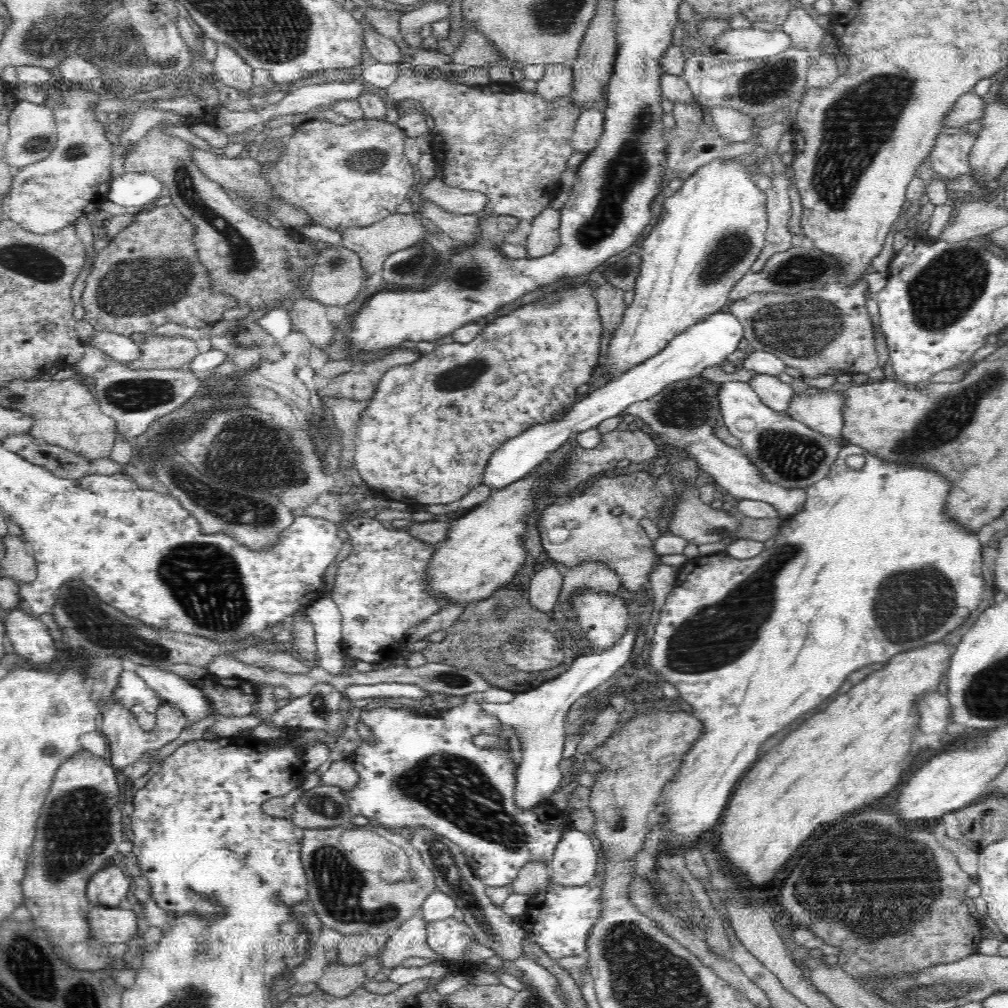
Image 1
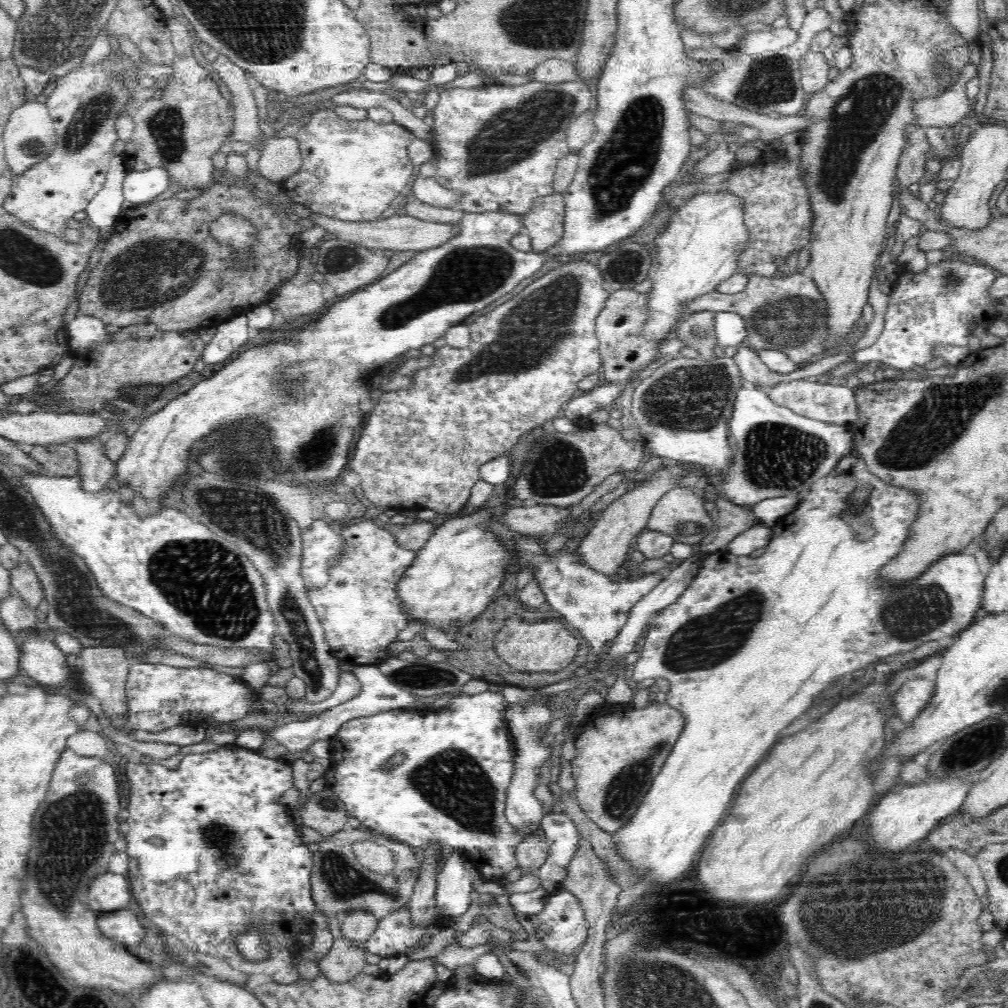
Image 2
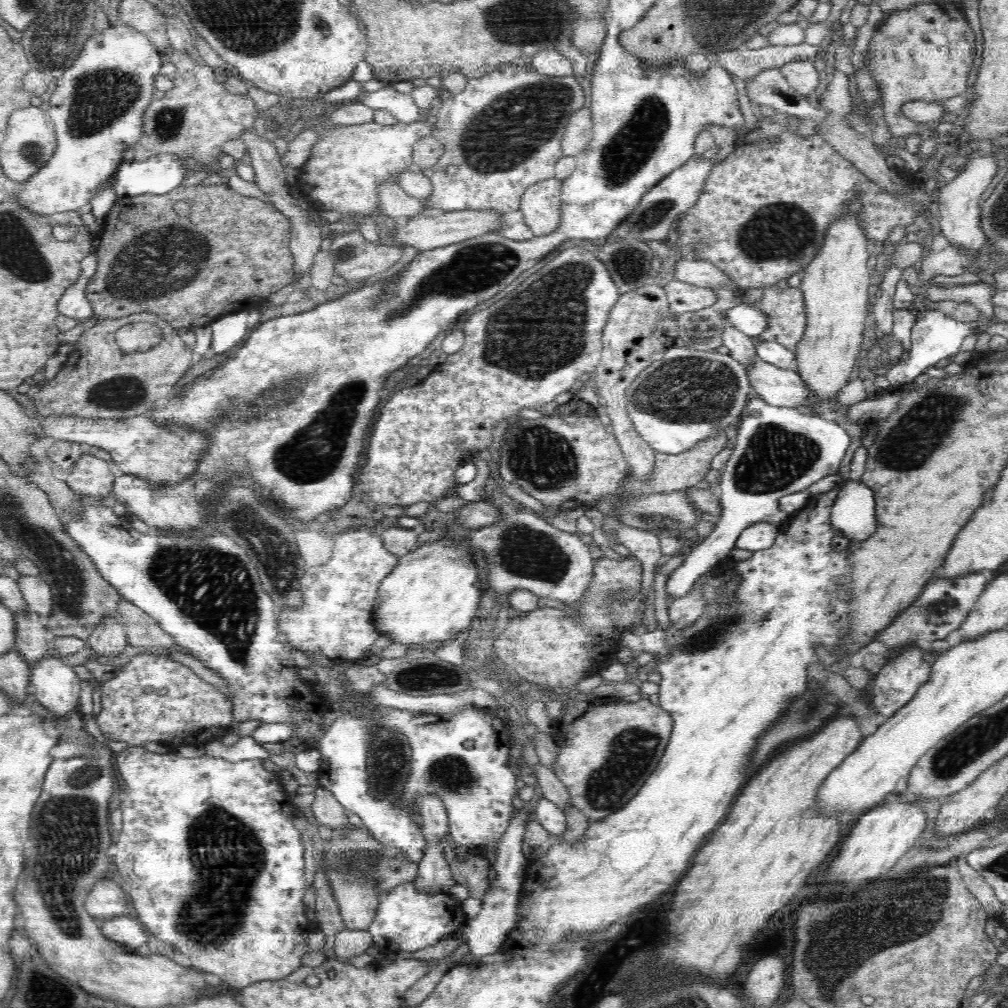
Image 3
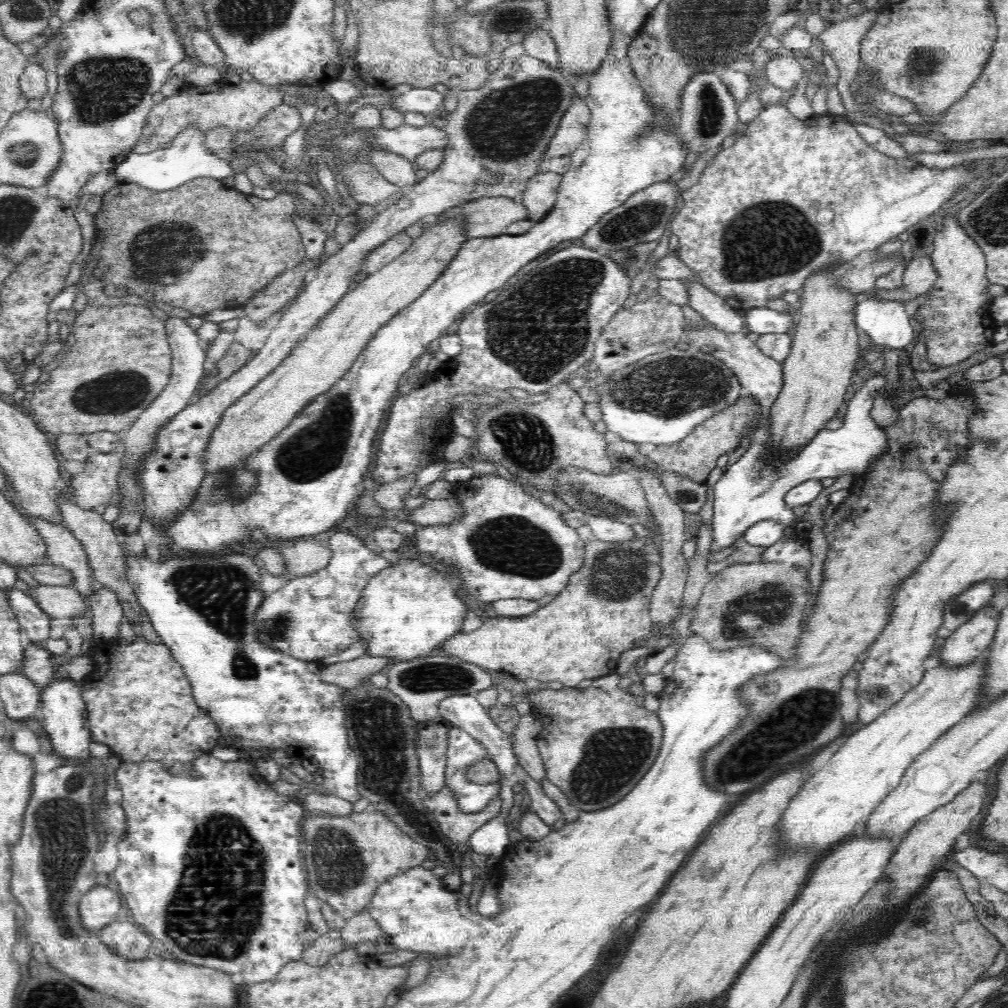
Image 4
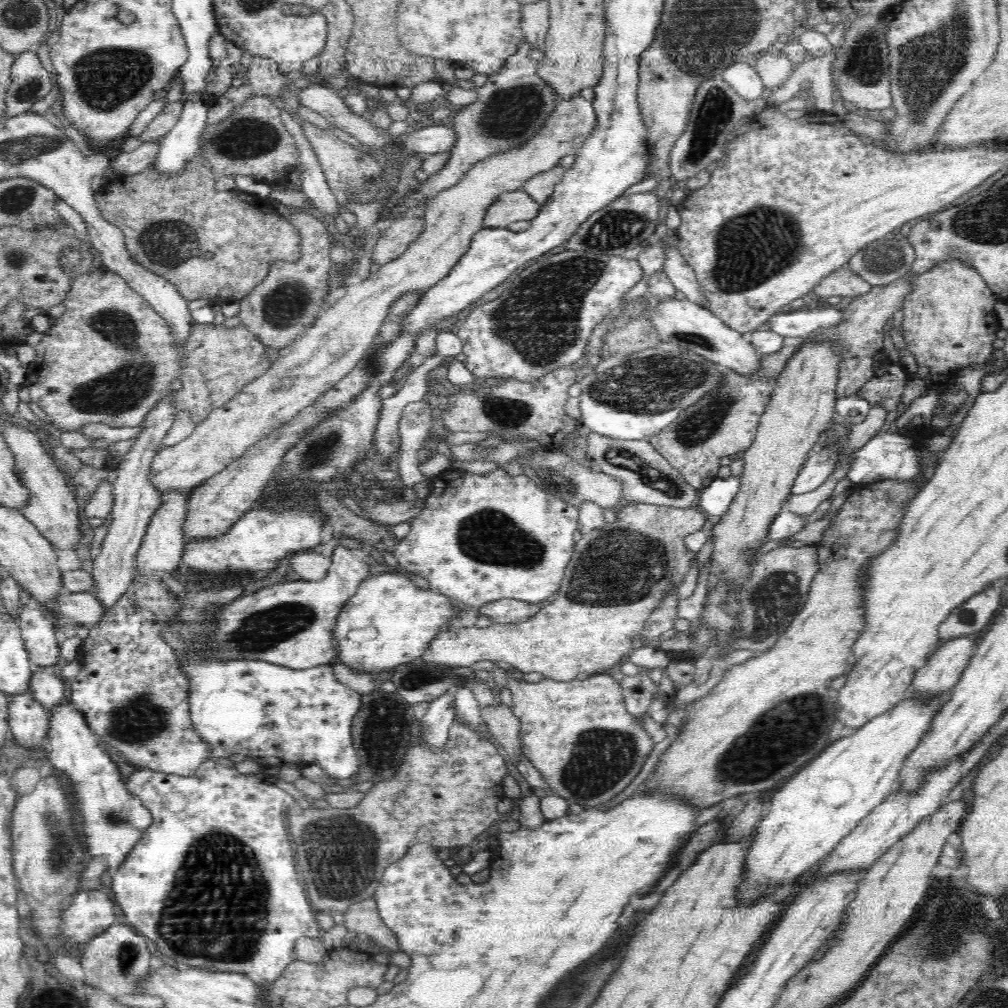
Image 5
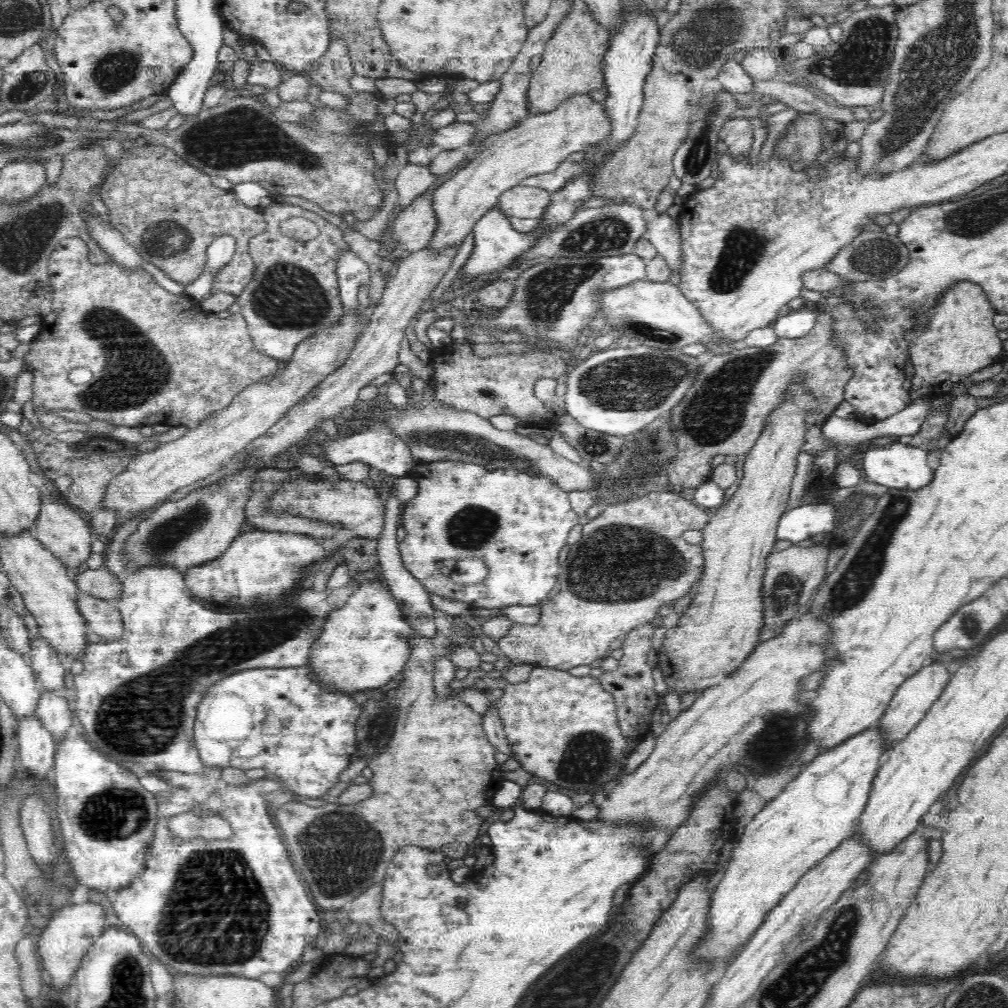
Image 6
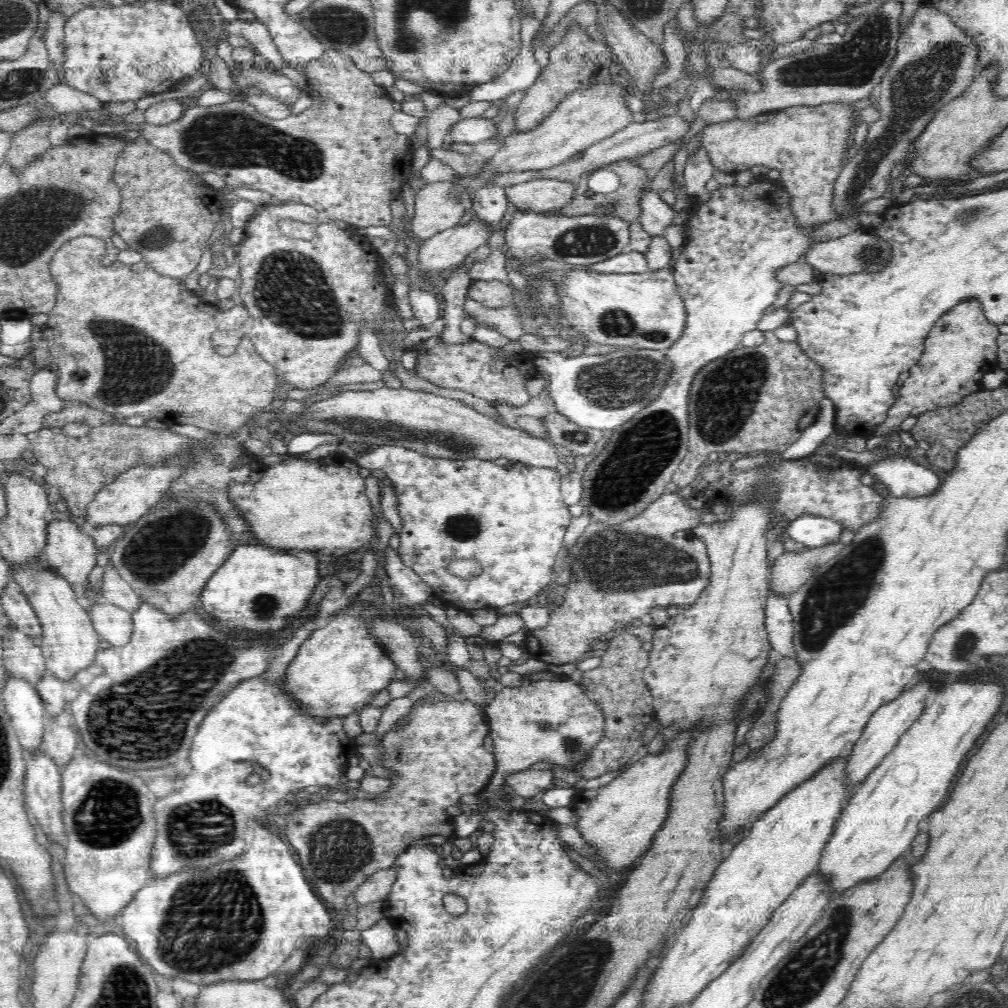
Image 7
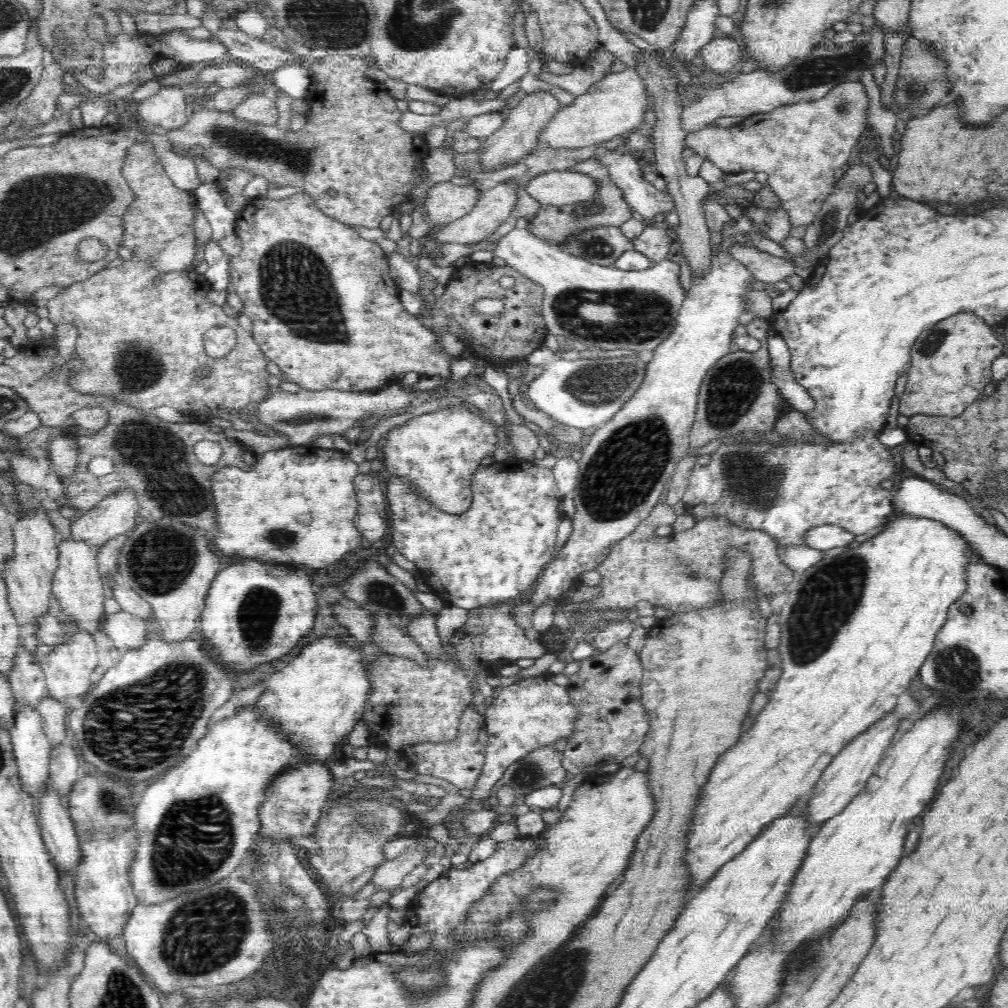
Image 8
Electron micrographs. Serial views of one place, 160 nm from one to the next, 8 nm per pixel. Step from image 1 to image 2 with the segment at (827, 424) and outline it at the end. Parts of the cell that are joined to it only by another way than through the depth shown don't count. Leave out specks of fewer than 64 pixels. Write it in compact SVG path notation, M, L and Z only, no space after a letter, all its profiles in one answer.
M796 379L780 382L768 390L769 397L778 406L785 406L806 418L814 418L820 422L845 425L854 422L858 416L854 388L819 382L816 379Z

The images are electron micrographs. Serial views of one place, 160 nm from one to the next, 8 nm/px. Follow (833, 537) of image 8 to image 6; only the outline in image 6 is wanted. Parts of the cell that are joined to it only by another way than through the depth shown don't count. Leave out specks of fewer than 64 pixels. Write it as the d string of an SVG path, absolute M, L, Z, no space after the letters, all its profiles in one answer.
M813 502L786 511L777 524L777 540L802 542L815 534L836 532L836 507L828 503Z

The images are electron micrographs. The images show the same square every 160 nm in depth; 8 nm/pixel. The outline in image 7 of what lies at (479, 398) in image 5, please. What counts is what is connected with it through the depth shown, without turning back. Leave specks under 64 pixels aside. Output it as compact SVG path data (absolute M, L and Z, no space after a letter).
M436 336L403 352L408 350L415 352L417 364L414 370L420 378L436 384L438 388L463 390L476 398L485 400L492 406L500 404L522 406L526 404L531 399L526 382L541 373L538 354L524 351L520 355L498 357L498 348L488 346L484 342L477 342L473 338L468 344L444 344L441 338Z

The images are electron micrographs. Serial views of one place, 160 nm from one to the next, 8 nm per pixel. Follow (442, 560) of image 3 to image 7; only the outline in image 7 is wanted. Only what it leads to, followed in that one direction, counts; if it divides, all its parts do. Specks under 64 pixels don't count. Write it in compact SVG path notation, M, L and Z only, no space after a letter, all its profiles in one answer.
M354 603L338 612L325 617L321 625L311 632L311 635L301 644L296 656L292 659L285 675L287 676L284 691L296 700L304 713L316 717L348 717L351 713L364 709L374 702L374 696L394 680L398 668L388 657L382 645L376 641L376 635L368 629L370 614L366 612L369 603Z

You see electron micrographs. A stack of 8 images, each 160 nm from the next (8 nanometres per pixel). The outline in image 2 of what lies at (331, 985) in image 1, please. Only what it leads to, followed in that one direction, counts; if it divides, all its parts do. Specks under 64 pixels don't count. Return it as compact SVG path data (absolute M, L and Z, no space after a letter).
M338 937L328 954L317 961L319 972L330 982L346 982L366 966L366 951L362 944Z

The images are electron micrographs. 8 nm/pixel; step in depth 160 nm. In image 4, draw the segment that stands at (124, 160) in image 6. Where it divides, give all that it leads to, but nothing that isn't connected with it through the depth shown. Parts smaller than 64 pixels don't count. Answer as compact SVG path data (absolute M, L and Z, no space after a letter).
M200 177L185 182L182 186L176 187L176 189L165 192L149 190L137 184L117 182L108 193L102 196L102 199L101 208L94 214L96 216L95 223L98 231L97 242L101 244L98 253L102 259L98 265L100 269L96 269L96 275L91 279L96 284L102 280L106 291L114 295L136 294L136 296L140 296L140 298L144 298L144 300L148 300L150 303L161 300L162 302L166 302L166 304L176 306L176 308L188 310L191 316L200 316L206 314L206 312L210 312L210 310L216 310L216 308L228 308L238 312L256 292L260 292L264 286L268 286L268 283L272 282L274 278L278 278L285 271L299 266L304 262L306 256L299 230L290 218L290 215L296 212L297 209L295 194L278 193L276 198L272 198L272 200L261 200L251 193L242 194L242 192L239 192L235 188L227 188L217 178Z

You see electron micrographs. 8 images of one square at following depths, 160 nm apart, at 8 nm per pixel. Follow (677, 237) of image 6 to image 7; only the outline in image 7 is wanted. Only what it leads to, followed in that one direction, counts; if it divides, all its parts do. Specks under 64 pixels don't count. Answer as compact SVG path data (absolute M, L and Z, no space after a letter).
M651 185L646 186L641 203L642 213L638 223L650 237L664 237L664 231L673 224L676 212L661 200Z

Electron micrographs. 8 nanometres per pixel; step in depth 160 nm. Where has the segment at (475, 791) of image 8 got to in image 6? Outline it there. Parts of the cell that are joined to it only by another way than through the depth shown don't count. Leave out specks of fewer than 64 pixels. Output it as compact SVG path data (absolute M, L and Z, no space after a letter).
M538 666L534 667L526 682L509 684L503 691L504 696L495 702L512 755L534 779L552 782L570 794L592 796L612 790L620 782L631 743L620 728L615 700L603 690L597 678L591 675L576 678L565 671Z

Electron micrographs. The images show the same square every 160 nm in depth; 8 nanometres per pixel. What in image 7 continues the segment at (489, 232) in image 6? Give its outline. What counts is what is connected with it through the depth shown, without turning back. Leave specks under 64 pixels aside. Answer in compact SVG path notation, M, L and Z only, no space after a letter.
M486 184L472 199L474 218L490 225L492 233L500 230L506 211L506 193L496 184Z

